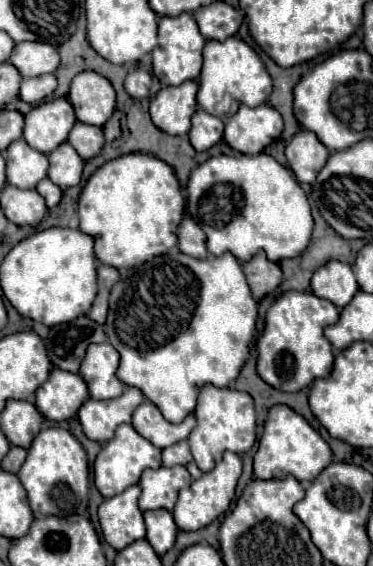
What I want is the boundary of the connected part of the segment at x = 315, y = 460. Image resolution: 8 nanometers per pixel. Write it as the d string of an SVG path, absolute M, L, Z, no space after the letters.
M275 405L265 421L265 431L259 441L259 449L253 459L253 471L257 479L285 479L293 475L297 481L313 481L323 467L333 461L333 453L325 439L293 409L287 405Z

